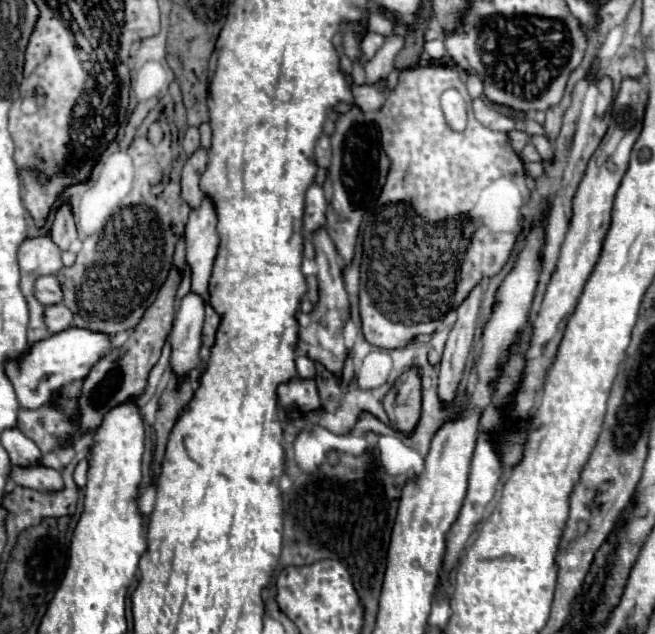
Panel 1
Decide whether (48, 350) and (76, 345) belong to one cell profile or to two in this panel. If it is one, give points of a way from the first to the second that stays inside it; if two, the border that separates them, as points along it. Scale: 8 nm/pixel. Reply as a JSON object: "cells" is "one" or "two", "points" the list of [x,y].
{"cells":"one","points":[[61,341]]}

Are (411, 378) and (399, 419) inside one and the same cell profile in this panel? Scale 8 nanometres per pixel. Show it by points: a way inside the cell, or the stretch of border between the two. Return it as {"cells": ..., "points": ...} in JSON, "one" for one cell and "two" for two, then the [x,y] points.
{"cells":"one","points":[[415,401],[406,411]]}

